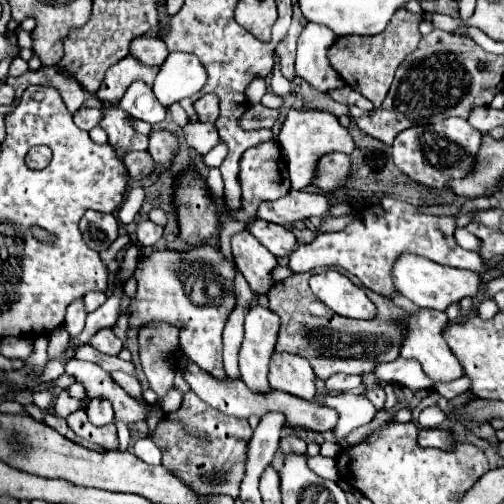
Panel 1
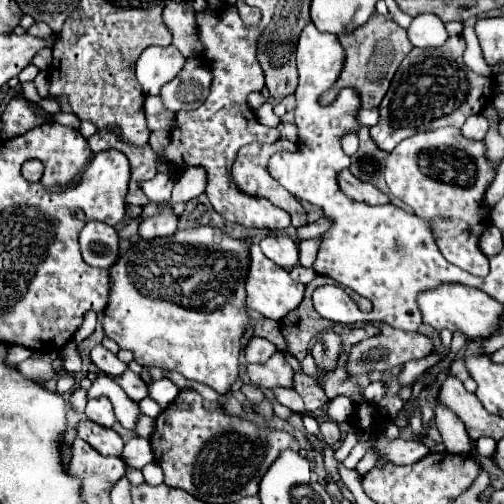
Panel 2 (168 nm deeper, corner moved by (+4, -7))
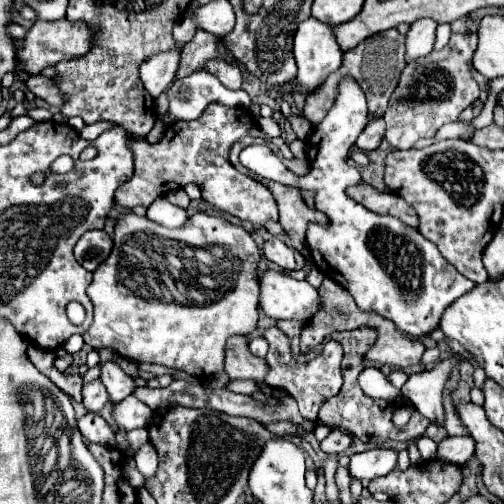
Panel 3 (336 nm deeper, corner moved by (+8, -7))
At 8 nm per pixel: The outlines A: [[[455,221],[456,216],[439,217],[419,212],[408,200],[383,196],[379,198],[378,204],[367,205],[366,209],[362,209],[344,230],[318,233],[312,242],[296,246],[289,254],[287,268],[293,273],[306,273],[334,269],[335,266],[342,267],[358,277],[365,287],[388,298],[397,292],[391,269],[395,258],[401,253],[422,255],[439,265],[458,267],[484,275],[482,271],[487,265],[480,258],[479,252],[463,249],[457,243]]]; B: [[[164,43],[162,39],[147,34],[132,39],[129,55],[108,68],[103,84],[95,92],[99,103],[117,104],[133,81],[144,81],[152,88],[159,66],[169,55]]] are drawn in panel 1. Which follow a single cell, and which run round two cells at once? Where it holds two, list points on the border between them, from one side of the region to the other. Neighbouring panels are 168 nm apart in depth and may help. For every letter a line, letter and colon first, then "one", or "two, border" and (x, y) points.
A: one
B: two, border (129, 53), (143, 64), (156, 64), (158, 66)

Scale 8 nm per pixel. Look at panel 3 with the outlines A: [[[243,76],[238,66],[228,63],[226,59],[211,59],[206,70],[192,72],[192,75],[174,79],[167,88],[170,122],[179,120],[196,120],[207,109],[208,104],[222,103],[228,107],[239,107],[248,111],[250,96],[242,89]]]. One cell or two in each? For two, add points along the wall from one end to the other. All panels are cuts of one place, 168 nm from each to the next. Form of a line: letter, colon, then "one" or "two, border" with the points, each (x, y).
A: two, border (206, 70), (209, 70), (226, 87), (233, 90), (241, 87)

